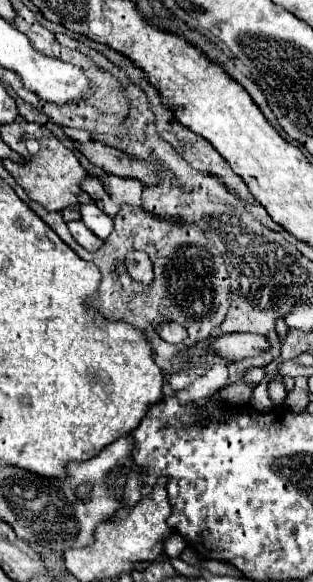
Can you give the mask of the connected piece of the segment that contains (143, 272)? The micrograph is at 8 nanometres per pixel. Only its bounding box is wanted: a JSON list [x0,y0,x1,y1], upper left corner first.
[125,252,153,284]

